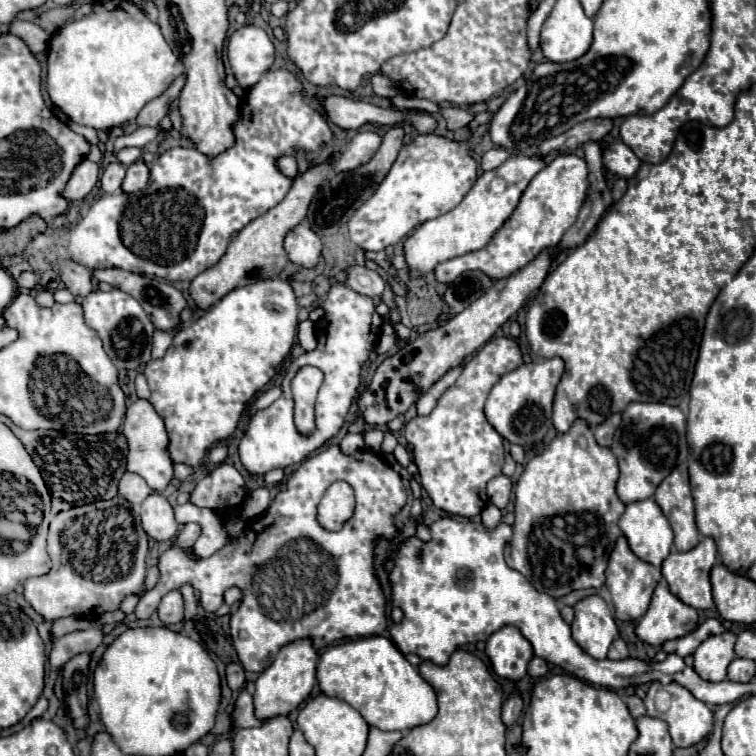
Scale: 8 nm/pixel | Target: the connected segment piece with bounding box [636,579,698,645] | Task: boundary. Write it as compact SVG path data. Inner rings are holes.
M662 579L654 589L648 611L636 623L636 635L648 645L662 645L666 641L684 637L696 627L696 623L696 609L670 593L668 583Z

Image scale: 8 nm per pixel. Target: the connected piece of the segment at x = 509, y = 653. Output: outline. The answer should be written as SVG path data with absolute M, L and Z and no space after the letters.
M512 625L502 627L488 637L486 655L490 657L496 675L508 679L522 679L526 675L528 661L534 657L532 645Z

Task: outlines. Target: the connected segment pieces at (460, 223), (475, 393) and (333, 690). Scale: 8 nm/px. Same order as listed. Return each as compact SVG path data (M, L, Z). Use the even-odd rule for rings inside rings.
M510 157L498 169L482 173L456 209L418 225L414 233L404 241L404 259L410 275L426 277L436 269L438 263L482 249L512 215L524 189L528 187L532 177L544 169L544 165L546 163L542 159L534 157Z
M496 337L488 341L464 363L458 381L446 389L436 409L428 417L414 417L410 423L406 423L404 435L412 445L422 487L438 509L452 515L476 517L486 507L486 483L502 473L504 441L486 421L484 403L500 377L514 371L520 363L522 353L514 339Z
M380 635L330 645L318 659L318 685L328 697L352 705L370 727L382 731L410 731L436 717L436 693L420 677L398 647Z

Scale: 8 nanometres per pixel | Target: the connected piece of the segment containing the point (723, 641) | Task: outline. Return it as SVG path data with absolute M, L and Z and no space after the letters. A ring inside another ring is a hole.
M730 631L708 637L694 651L694 671L706 681L714 681L714 683L724 681L726 667L736 657L734 643L736 643L736 635Z

